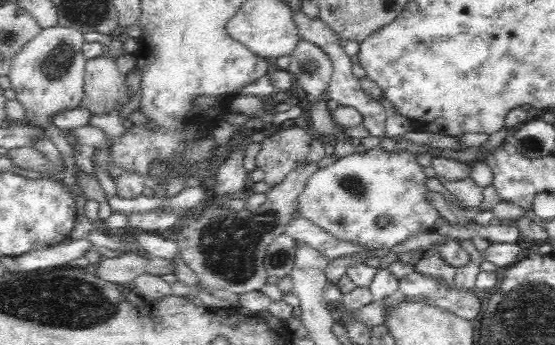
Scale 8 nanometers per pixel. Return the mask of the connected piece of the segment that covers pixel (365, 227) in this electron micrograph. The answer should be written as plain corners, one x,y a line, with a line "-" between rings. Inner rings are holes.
374,147
361,153
351,153
338,158
335,163
320,168
312,177
309,177
302,193
298,195
296,215
306,218
312,224
324,229
334,238
350,242
364,249
392,249
404,243
412,235
422,231
432,231
439,212
431,205
428,195
430,192
426,181
429,177
418,163
416,155
407,150
395,149
387,151
384,148
-
378,217
388,217
388,223
381,227

